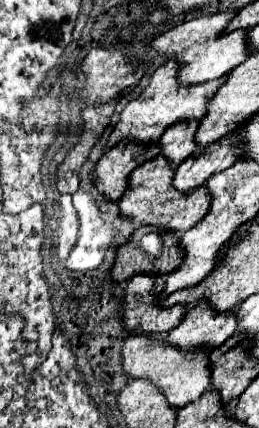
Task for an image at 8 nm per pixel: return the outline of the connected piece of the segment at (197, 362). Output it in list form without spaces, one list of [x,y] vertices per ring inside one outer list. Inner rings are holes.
[[[128,336],[122,346],[122,368],[126,376],[142,378],[154,384],[172,408],[182,408],[212,388],[208,374],[208,354],[182,354],[176,350],[176,346],[168,346],[158,338]]]

